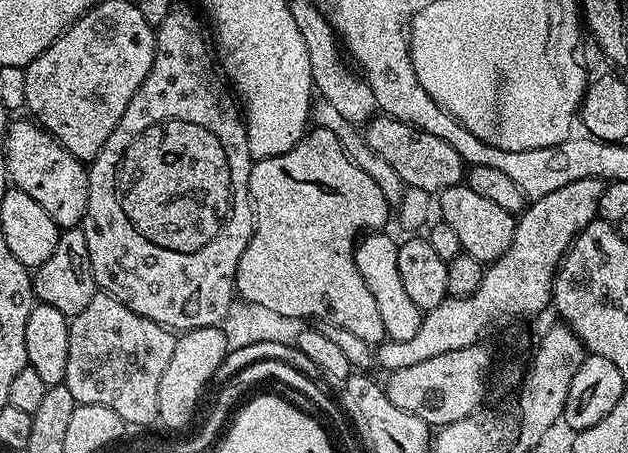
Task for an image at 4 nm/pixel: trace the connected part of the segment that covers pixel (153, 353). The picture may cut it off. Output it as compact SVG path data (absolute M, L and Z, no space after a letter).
M95 293L94 299L77 316L70 319L70 335L68 336L68 372L64 385L72 392L75 403L100 404L104 408L112 408L123 423L134 426L146 426L158 422L157 393L160 392L160 376L164 376L164 368L168 368L168 360L172 360L172 348L175 335L169 329L136 312L132 312L120 300L111 294Z

